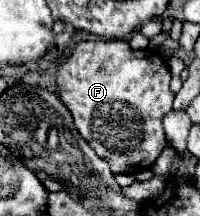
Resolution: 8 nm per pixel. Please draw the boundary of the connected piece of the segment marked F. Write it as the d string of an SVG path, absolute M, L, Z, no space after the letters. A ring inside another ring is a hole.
M94 40L74 44L70 56L56 70L58 94L72 112L74 124L94 152L106 160L114 174L138 174L152 168L160 152L166 148L162 118L172 110L174 94L170 92L170 70L154 50L132 50L126 40Z

